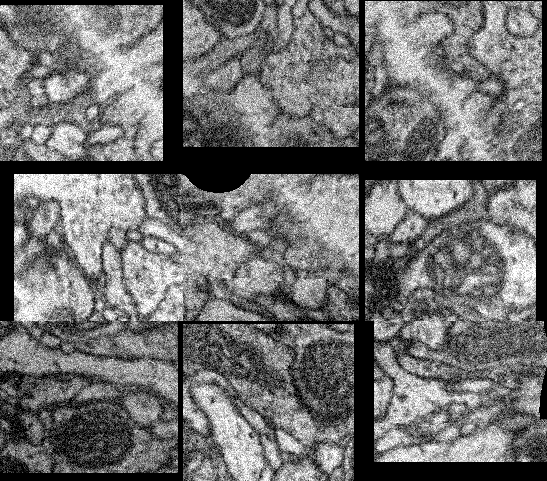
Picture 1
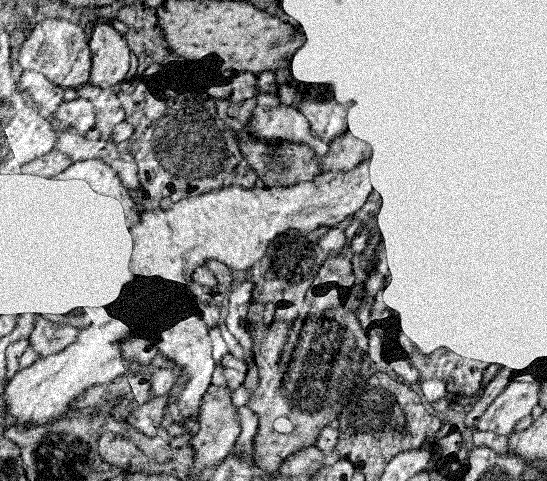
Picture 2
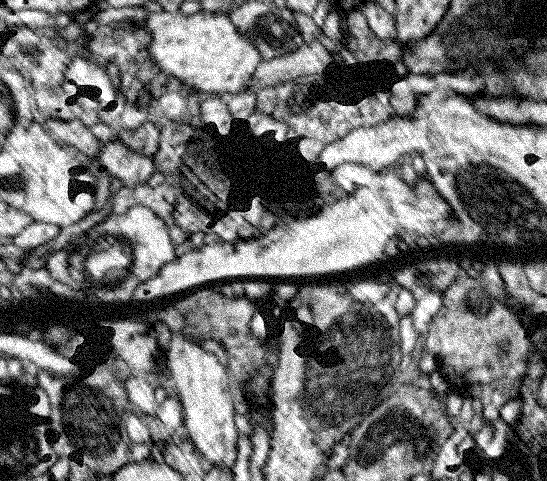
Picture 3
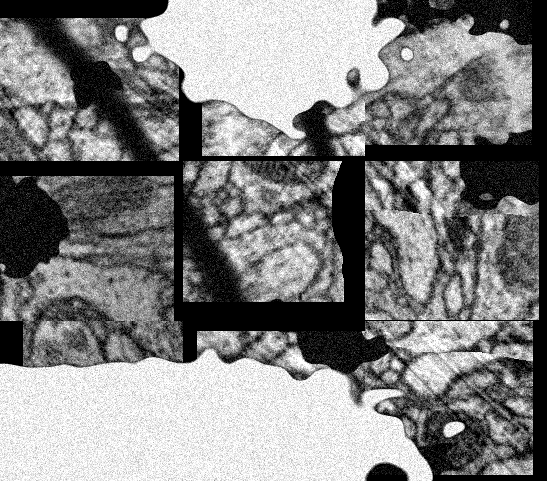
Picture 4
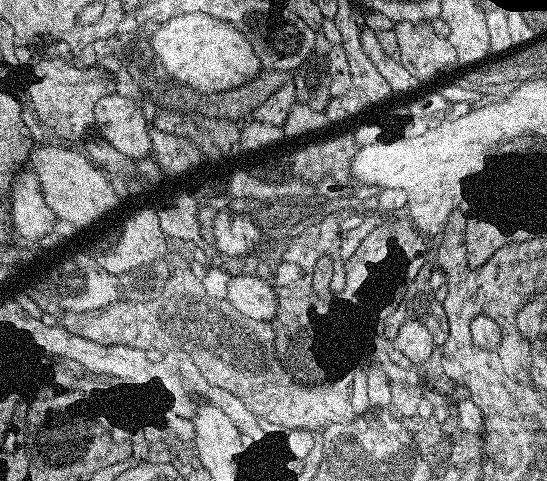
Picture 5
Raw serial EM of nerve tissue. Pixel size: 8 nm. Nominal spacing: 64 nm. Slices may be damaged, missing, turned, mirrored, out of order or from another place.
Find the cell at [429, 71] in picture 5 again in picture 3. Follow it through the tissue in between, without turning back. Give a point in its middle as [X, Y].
[385, 27]

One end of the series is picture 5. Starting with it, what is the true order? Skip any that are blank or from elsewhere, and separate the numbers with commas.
5, 1, 3, 4, 2

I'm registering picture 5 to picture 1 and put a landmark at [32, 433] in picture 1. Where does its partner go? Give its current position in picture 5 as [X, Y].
[4, 432]

